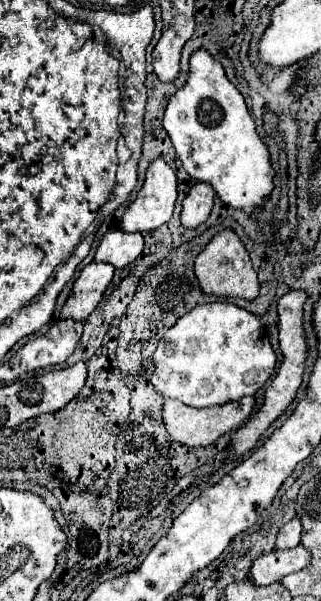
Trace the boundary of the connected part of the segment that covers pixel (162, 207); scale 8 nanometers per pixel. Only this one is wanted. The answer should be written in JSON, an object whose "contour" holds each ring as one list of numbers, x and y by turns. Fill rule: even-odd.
{"contour":[[154,159,146,171,146,181,124,213,122,229,128,233,148,233,170,221,176,203,176,175,164,159]]}

